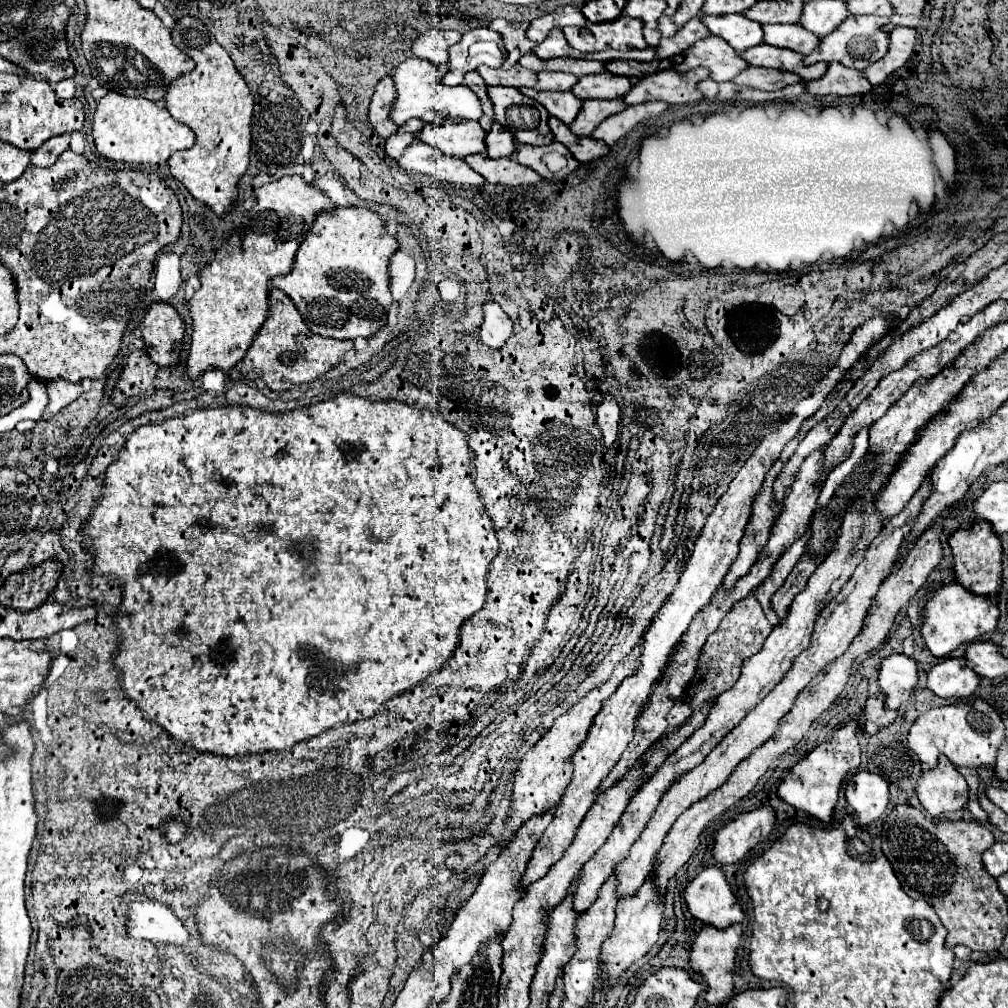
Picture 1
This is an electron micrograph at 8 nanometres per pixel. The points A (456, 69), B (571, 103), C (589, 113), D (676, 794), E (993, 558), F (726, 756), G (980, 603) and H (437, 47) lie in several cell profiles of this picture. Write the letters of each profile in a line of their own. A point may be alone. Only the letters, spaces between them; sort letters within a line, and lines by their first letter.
A
B
C
D F
E
G
H

